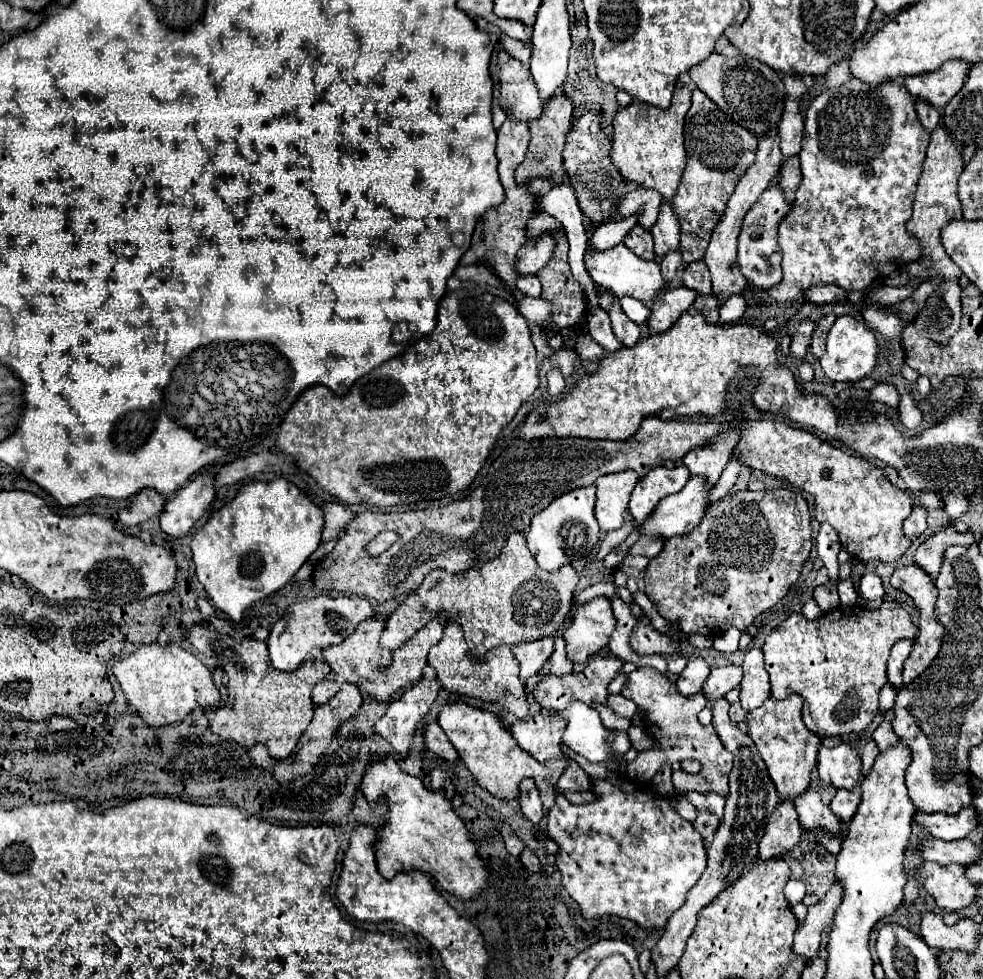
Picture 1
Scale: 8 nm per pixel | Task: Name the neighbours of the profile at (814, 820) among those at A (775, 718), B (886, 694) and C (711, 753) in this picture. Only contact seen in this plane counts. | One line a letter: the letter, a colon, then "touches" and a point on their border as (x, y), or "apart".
A: touches (800, 793)
B: apart
C: apart

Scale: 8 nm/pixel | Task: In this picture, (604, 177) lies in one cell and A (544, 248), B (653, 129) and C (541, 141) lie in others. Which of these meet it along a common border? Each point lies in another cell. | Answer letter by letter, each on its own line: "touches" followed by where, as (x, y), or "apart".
A: apart
B: touches (611, 158)
C: touches (563, 148)

